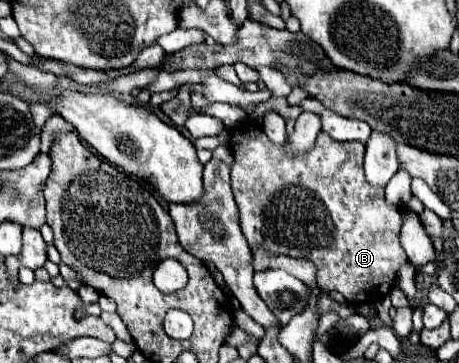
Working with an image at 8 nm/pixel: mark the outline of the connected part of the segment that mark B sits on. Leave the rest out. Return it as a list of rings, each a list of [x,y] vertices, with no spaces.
[[[244,124],[232,132],[232,148],[232,192],[240,210],[242,232],[252,248],[260,246],[272,254],[314,262],[318,270],[318,288],[322,292],[338,290],[352,306],[362,302],[376,304],[390,294],[398,268],[408,262],[398,238],[402,214],[396,206],[386,202],[384,188],[376,188],[366,182],[362,168],[362,142],[336,142],[326,132],[320,132],[316,146],[310,152],[304,152],[302,156],[286,156],[286,152],[282,152],[282,144],[268,140],[258,124]]]

